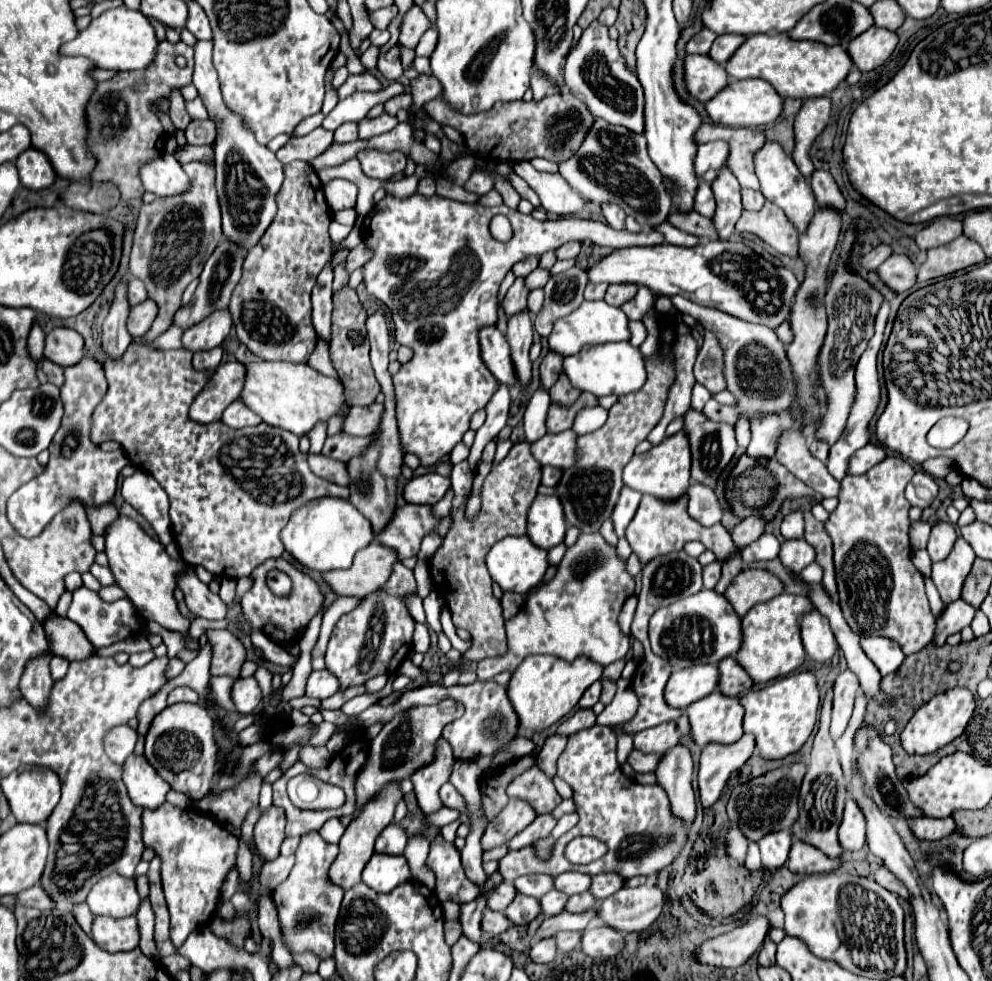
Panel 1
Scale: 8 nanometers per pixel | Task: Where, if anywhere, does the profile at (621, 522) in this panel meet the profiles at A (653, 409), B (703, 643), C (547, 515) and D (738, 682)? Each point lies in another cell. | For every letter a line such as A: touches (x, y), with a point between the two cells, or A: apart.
A: touches (616, 501)
B: apart
C: apart
D: apart

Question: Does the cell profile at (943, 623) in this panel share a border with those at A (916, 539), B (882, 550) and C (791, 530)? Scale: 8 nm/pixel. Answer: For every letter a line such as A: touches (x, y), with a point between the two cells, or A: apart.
A: apart
B: touches (935, 629)
C: apart

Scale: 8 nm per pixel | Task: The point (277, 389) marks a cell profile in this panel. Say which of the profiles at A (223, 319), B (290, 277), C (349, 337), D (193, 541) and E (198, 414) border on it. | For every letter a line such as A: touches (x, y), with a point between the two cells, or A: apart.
A: apart
B: touches (283, 360)
C: touches (344, 392)
D: touches (280, 427)
E: touches (244, 381)

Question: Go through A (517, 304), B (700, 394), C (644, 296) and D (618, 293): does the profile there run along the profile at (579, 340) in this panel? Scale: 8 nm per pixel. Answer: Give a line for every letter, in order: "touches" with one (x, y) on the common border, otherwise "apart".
A: apart
B: apart
C: touches (624, 313)
D: touches (610, 304)

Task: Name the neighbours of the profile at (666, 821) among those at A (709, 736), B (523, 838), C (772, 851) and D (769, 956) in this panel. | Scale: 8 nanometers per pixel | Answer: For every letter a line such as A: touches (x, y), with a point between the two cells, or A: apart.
A: apart
B: touches (520, 848)
C: apart
D: apart

